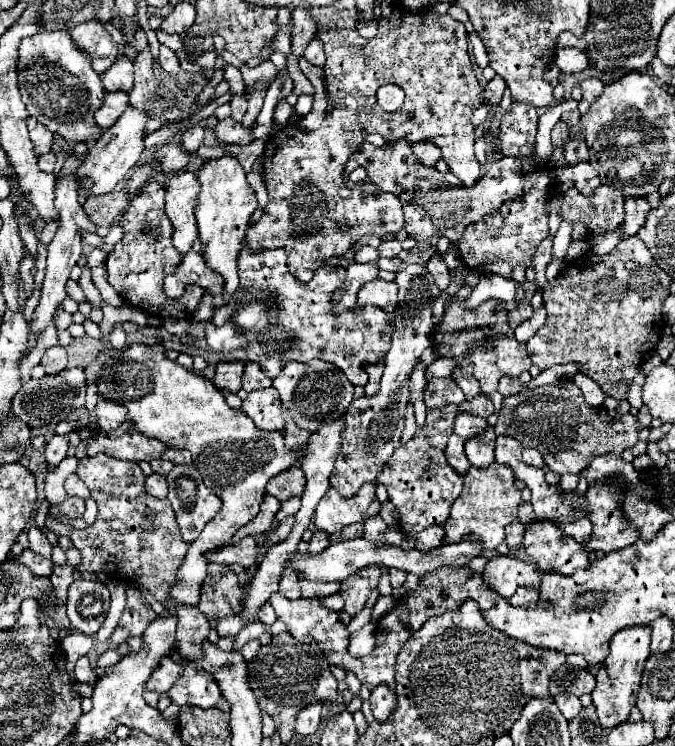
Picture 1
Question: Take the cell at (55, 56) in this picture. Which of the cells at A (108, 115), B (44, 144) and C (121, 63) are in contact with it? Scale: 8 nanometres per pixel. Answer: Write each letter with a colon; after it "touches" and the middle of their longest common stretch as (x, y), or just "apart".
A: touches (97, 110)
B: touches (42, 124)
C: touches (102, 83)

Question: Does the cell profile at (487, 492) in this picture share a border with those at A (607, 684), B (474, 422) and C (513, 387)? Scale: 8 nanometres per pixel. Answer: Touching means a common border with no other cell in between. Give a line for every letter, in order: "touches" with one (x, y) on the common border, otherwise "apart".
A: apart
B: apart
C: apart

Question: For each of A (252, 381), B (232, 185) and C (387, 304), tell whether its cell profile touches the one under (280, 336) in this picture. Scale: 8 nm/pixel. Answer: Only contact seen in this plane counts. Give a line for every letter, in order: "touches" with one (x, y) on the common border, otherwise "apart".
A: touches (261, 369)
B: touches (238, 268)
C: touches (375, 306)

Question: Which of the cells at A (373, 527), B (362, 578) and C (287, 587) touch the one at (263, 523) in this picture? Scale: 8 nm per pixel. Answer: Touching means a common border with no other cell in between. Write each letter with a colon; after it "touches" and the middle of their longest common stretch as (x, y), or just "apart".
A: apart
B: apart
C: apart

